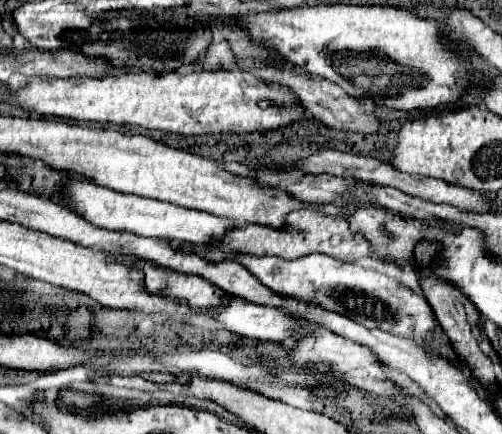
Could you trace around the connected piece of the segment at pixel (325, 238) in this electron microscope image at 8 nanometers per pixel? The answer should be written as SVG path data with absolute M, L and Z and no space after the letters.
M312 208L290 212L290 216L286 218L284 232L274 228L264 228L264 226L236 228L234 234L230 234L230 246L238 246L238 250L250 250L250 254L282 254L282 258L300 258L302 254L322 252L338 260L352 262L364 256L372 256L370 244L366 244L362 234L354 236L348 228L348 222L344 222L344 218L330 218Z

